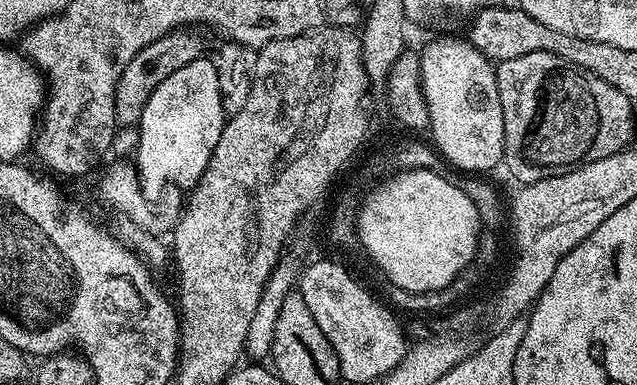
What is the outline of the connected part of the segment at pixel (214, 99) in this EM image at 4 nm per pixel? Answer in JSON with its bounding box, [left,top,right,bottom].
[137,58,225,190]

